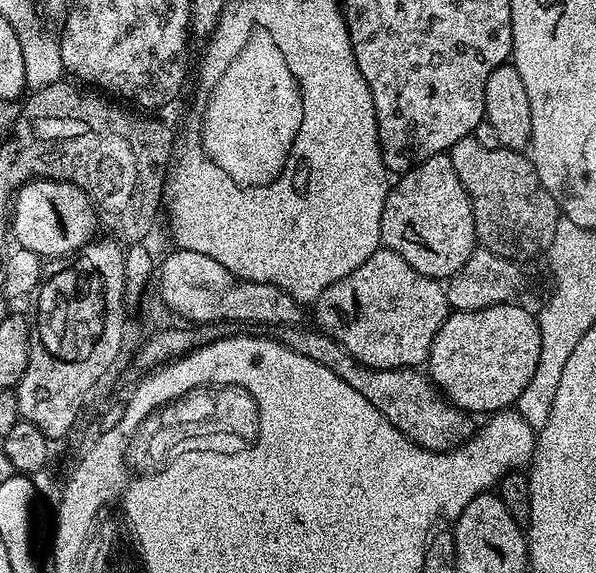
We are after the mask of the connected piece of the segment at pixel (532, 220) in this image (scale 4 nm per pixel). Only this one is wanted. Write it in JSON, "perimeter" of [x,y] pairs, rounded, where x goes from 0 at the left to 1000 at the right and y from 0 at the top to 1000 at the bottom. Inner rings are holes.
{"perimeter":[[[797,236],[768,243],[768,250],[762,250],[755,262],[755,272],[789,340],[804,433],[867,459],[881,459],[891,449],[911,450],[930,417],[930,396],[936,396],[943,373],[933,360],[930,340],[909,326],[909,312],[903,312],[903,298],[891,272],[864,260],[809,257]]]}

